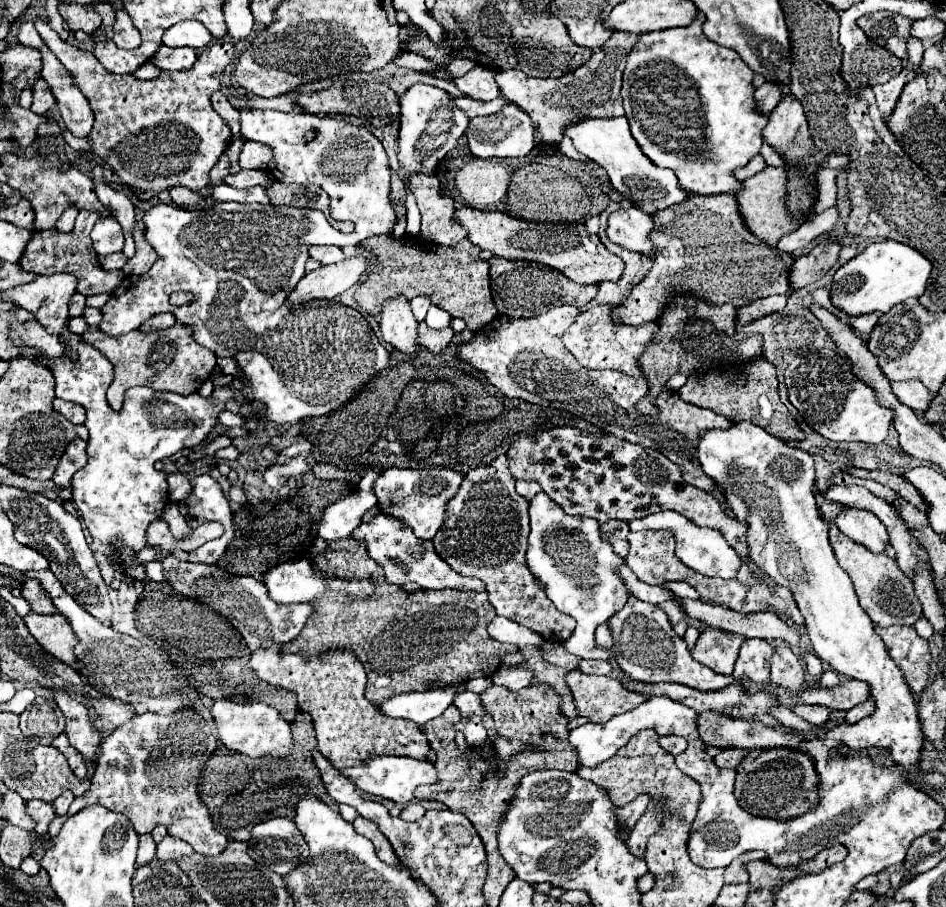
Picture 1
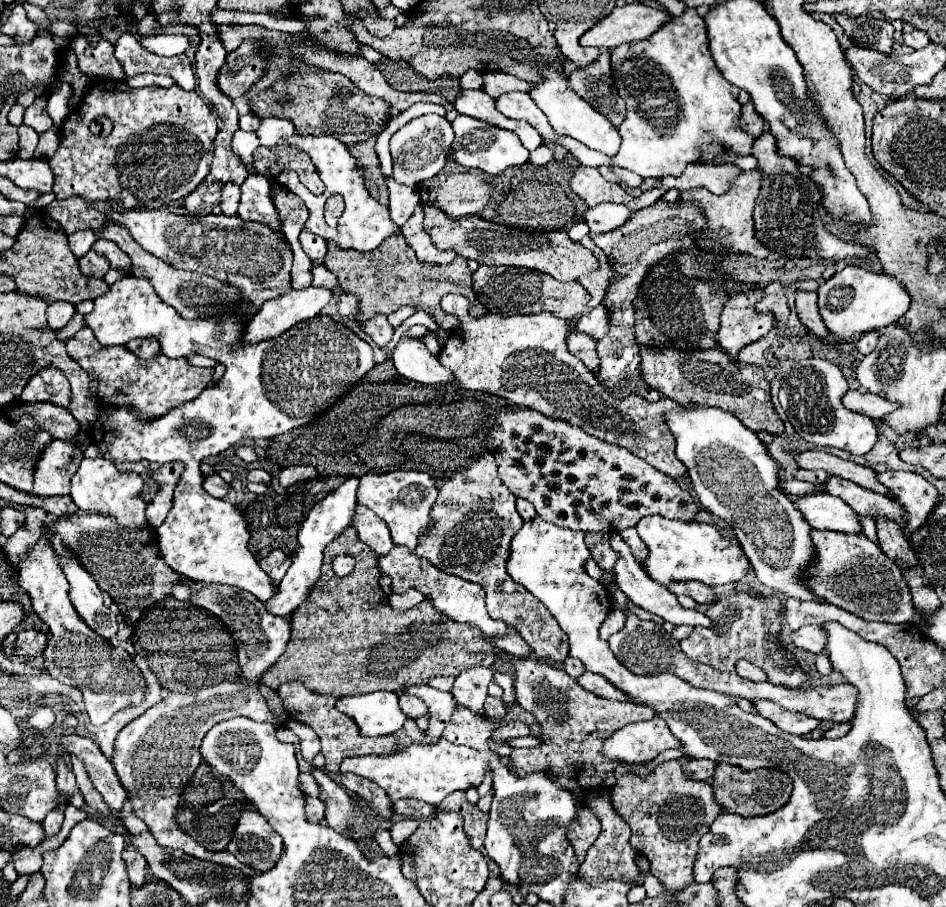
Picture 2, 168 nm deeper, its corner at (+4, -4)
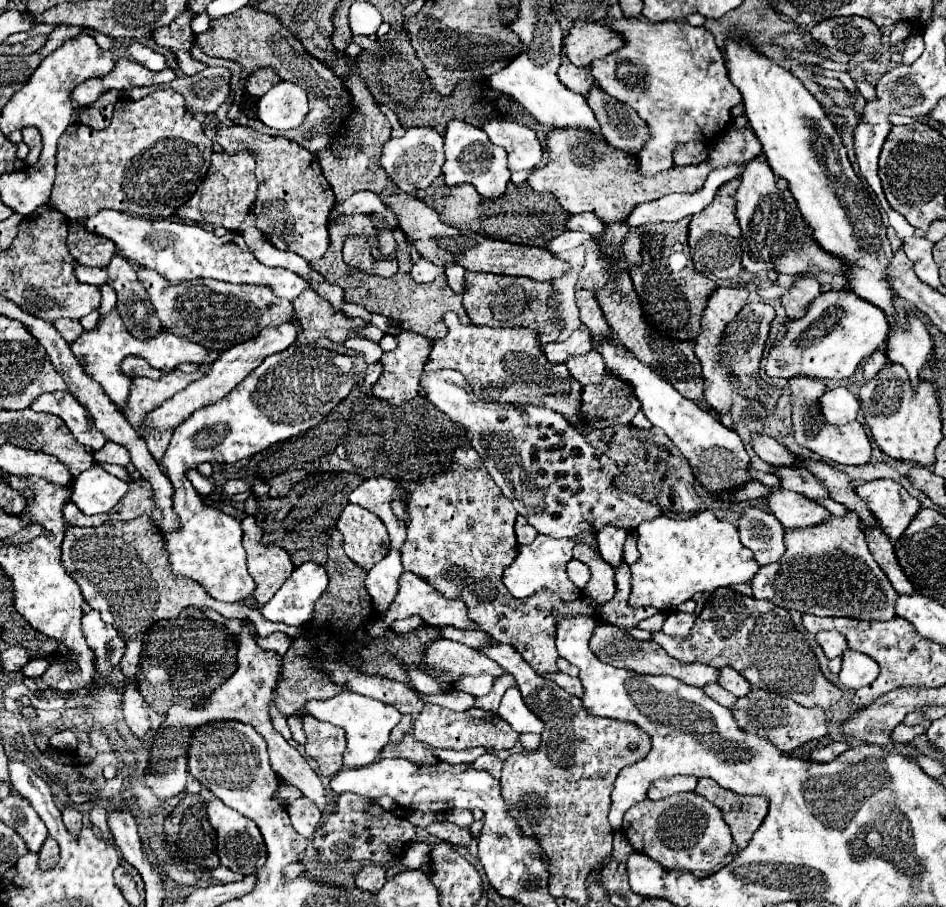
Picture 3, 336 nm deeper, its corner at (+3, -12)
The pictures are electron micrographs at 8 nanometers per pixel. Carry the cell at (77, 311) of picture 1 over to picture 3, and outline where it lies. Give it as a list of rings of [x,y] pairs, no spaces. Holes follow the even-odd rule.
[[[55,320],[53,326],[57,328],[57,332],[59,332],[69,344],[75,342],[75,340],[81,336],[81,332],[83,332],[83,326],[79,324],[79,320]]]

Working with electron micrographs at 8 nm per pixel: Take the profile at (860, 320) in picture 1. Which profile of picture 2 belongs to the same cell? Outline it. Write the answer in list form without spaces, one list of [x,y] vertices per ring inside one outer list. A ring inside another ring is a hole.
[[[868,332],[866,336],[860,336],[860,340],[856,342],[856,348],[858,348],[858,352],[860,354],[870,354],[874,348],[876,348],[876,344],[878,344],[878,338],[880,338],[880,334],[878,332]]]

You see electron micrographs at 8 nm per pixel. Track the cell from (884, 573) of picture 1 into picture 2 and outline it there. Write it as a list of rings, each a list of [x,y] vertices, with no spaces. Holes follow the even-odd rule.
[[[810,530],[814,544],[812,564],[804,570],[804,584],[824,602],[876,622],[912,622],[914,604],[900,568],[864,532],[844,534],[830,530]]]

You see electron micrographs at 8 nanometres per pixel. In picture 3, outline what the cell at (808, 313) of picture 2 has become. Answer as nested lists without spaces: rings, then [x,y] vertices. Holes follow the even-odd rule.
[[[799,278],[793,288],[787,290],[787,294],[781,298],[781,304],[789,318],[803,318],[807,314],[809,304],[821,294],[821,286],[815,278]]]

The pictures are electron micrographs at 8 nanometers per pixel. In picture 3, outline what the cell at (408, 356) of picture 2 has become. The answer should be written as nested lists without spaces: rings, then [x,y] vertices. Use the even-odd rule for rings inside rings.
[[[423,370],[421,386],[431,404],[451,416],[451,420],[463,424],[469,442],[485,460],[495,484],[539,534],[573,538],[583,532],[597,534],[605,524],[635,530],[641,522],[667,514],[661,512],[657,504],[649,504],[649,500],[641,500],[641,496],[613,486],[617,464],[613,464],[613,460],[609,460],[599,448],[593,448],[561,414],[539,406],[515,408],[513,404],[469,400],[467,380],[455,370]],[[527,488],[541,496],[543,510],[527,508]]]

